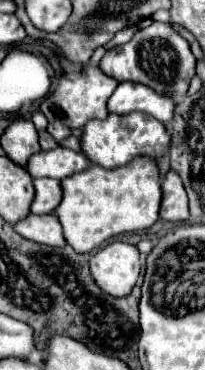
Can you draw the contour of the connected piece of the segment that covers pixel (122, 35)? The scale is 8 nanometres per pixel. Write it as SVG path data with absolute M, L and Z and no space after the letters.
M128 26L126 30L120 30L120 32L114 36L114 40L106 44L106 50L114 48L114 46L120 46L120 44L126 44L126 42L136 34L136 30L138 30L138 26Z

